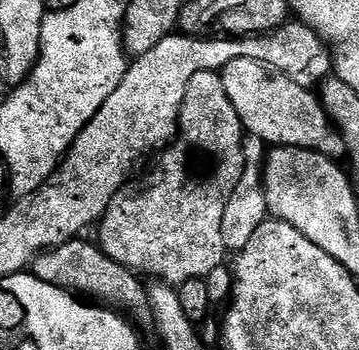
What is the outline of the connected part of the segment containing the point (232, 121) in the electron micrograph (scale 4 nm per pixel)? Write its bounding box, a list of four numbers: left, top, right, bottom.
[97,70,245,288]

